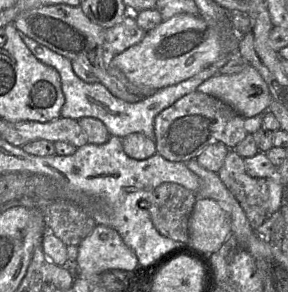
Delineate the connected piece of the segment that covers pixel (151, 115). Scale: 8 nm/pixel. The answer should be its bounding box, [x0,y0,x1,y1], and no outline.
[22,35,236,141]

